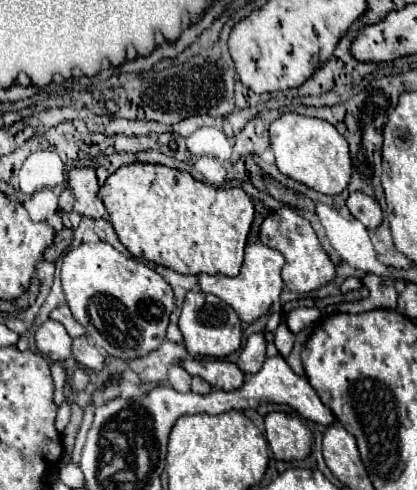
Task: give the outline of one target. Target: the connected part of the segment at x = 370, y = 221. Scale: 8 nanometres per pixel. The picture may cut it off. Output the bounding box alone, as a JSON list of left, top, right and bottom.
[346,192,382,230]

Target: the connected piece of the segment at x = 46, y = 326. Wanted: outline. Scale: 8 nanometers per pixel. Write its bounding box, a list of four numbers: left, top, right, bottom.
[34,320,72,362]

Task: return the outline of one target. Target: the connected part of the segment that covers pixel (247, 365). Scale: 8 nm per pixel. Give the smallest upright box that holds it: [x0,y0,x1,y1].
[238,332,266,374]

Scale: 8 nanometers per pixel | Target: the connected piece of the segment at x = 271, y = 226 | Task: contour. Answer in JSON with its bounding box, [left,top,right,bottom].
[260,206,336,294]

